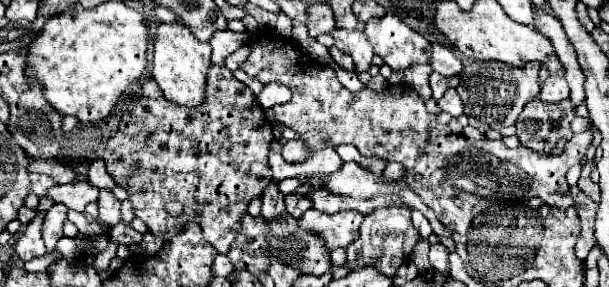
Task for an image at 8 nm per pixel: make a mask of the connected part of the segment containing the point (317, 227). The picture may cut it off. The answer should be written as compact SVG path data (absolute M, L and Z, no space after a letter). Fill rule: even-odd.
M308 210L304 212L304 216L300 218L300 228L302 230L310 230L310 232L318 232L326 246L330 250L338 248L338 246L348 246L350 242L354 242L358 238L358 228L362 224L364 216L354 212L354 210L346 210L346 212L338 212L338 214L324 214L318 210Z

